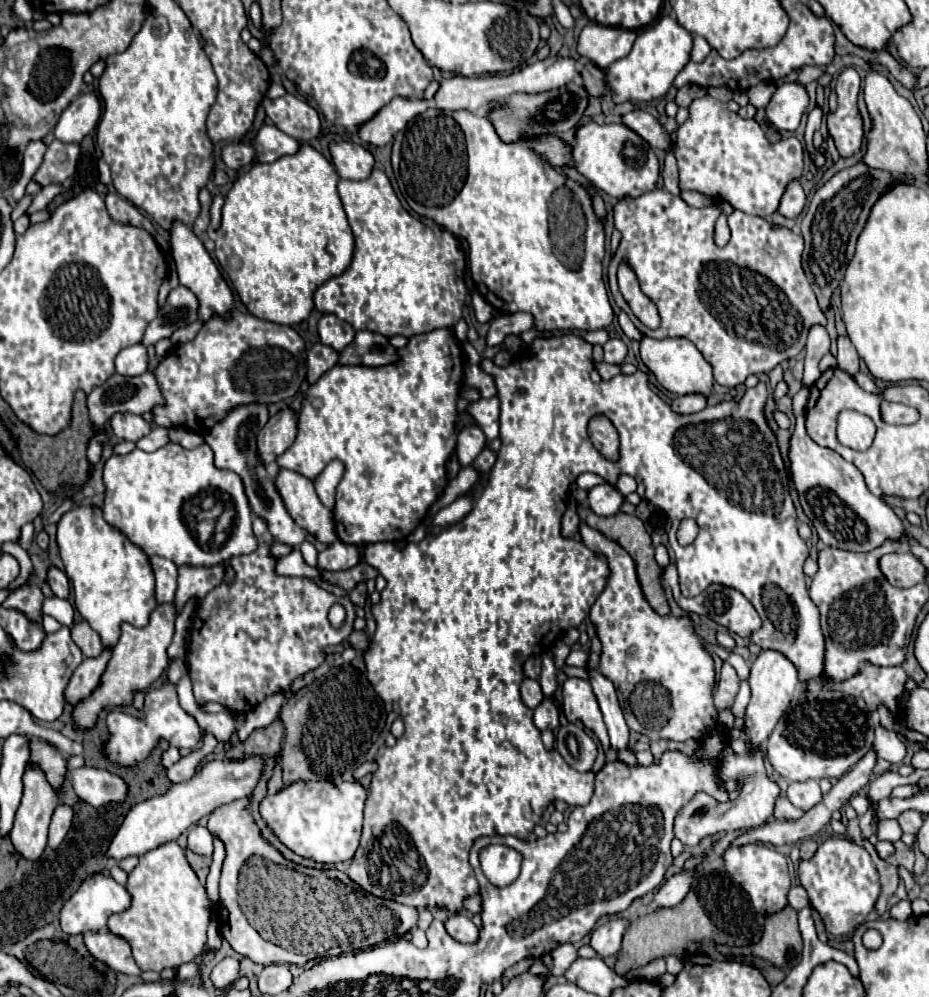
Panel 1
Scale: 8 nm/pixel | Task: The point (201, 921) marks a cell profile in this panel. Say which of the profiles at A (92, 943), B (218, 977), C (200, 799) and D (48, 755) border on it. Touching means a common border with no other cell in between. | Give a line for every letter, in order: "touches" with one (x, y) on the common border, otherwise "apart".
A: touches (130, 947)
B: apart
C: touches (158, 847)
D: apart

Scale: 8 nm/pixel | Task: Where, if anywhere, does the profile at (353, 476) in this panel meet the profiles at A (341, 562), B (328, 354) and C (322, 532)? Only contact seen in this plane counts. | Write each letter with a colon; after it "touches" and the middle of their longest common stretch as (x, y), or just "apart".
A: touches (347, 543)
B: touches (323, 374)
C: touches (297, 473)

